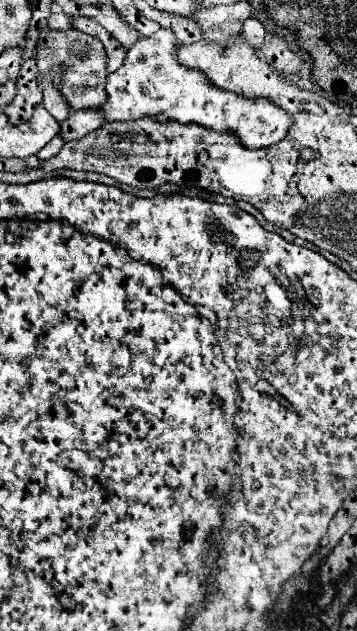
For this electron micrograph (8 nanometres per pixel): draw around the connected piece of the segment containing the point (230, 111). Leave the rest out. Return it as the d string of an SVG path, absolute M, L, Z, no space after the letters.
M160 29L152 37L138 39L132 47L128 47L122 67L106 79L108 99L98 107L104 115L104 123L142 117L152 117L160 123L196 123L212 131L232 131L242 147L248 149L274 145L286 135L292 123L286 111L266 99L242 99L236 93L212 87L198 69L182 67L174 51L176 43L170 29Z

